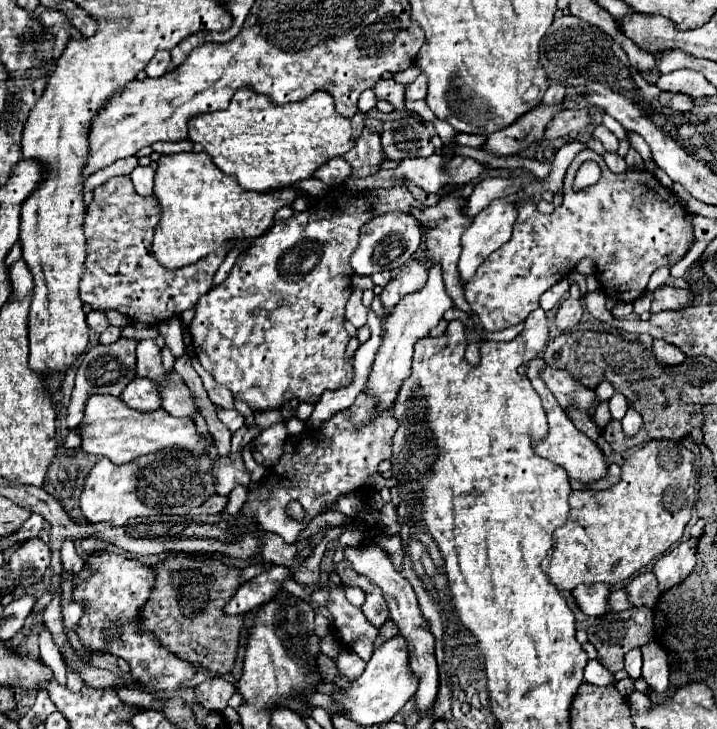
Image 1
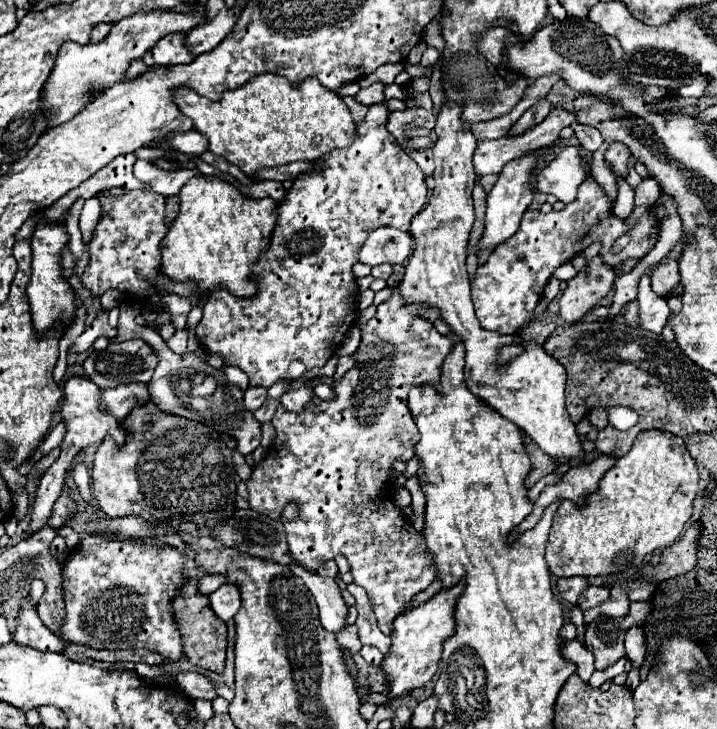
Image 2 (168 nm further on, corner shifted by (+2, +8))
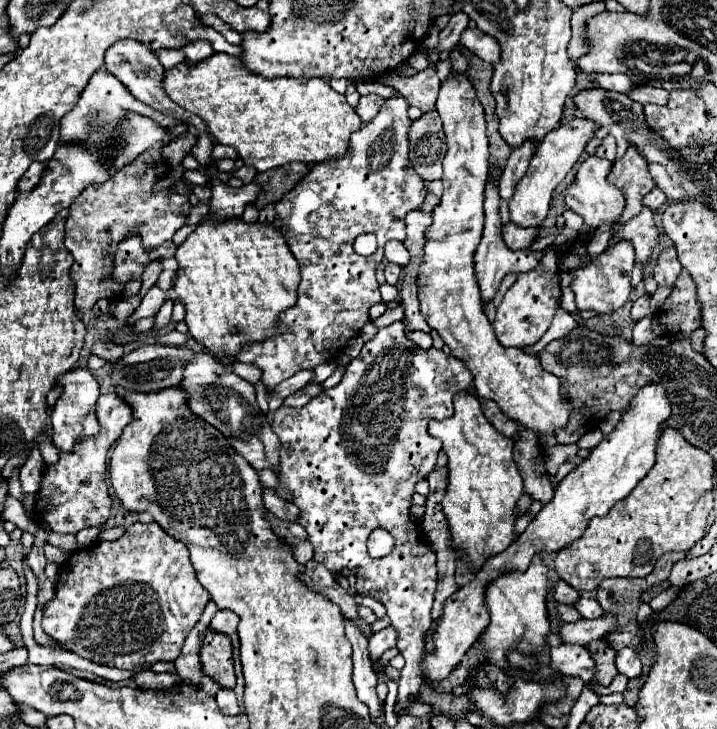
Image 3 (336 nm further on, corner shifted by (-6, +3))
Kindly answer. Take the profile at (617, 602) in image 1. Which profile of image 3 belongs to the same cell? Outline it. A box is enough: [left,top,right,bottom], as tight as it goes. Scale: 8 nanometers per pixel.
[572,598,604,618]

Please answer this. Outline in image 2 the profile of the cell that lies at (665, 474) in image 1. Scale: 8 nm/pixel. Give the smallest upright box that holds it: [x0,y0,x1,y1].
[545,431,698,577]

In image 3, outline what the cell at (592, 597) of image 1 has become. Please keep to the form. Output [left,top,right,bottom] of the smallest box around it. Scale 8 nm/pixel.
[554,580,578,604]

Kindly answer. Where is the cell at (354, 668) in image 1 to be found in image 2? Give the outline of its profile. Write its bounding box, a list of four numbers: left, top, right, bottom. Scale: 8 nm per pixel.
[360,647,384,665]

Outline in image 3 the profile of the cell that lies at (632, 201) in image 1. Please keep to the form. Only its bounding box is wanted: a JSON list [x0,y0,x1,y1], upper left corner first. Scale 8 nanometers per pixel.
[494,250,560,348]

